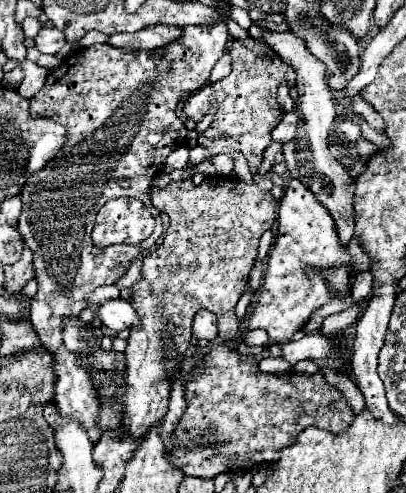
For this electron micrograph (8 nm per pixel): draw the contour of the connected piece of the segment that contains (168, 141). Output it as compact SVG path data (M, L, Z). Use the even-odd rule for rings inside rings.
M216 25L216 27L182 27L180 39L174 39L172 43L168 43L168 47L158 47L152 51L116 49L106 43L92 45L88 49L78 49L72 55L68 55L56 69L48 73L44 87L30 99L30 113L34 117L50 117L58 121L60 125L64 125L68 133L68 139L62 151L46 165L46 169L34 173L26 181L20 193L22 213L20 213L16 229L20 231L20 235L24 237L24 241L34 253L34 271L36 271L34 279L38 281L38 293L34 295L30 303L30 321L44 349L54 359L54 371L56 371L54 401L58 409L64 415L78 419L86 427L92 443L100 439L100 431L96 429L100 405L90 385L88 371L80 367L80 363L76 363L76 355L72 355L62 343L62 321L78 317L80 311L86 307L84 295L88 291L92 291L98 285L116 283L128 269L130 261L140 251L146 247L152 247L160 239L162 221L160 211L150 201L150 181L154 175L160 173L160 167L164 165L166 157L186 139L186 131L188 131L186 123L176 113L182 95L202 89L202 85L210 77L214 63L224 55L226 41L228 41L228 29L224 25ZM120 179L128 179L130 187L128 189L120 187L118 185ZM122 195L143 201L155 219L154 231L144 243L137 246L114 244L111 245L111 249L110 247L98 249L92 245L92 239L90 239L90 233L94 227L94 215L108 199L122 197Z

